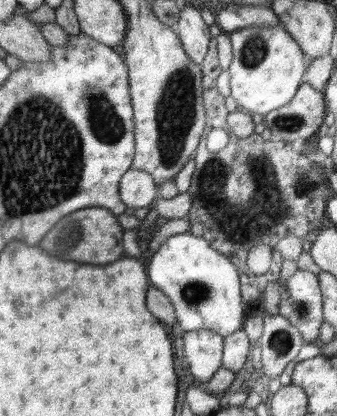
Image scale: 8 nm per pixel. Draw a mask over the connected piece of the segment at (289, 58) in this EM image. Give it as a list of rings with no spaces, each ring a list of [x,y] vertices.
[[[281,26],[247,27],[228,33],[232,44],[232,62],[227,69],[230,72],[231,96],[237,101],[239,109],[251,114],[265,116],[287,103],[296,95],[303,82],[306,71],[305,54],[294,38]]]

